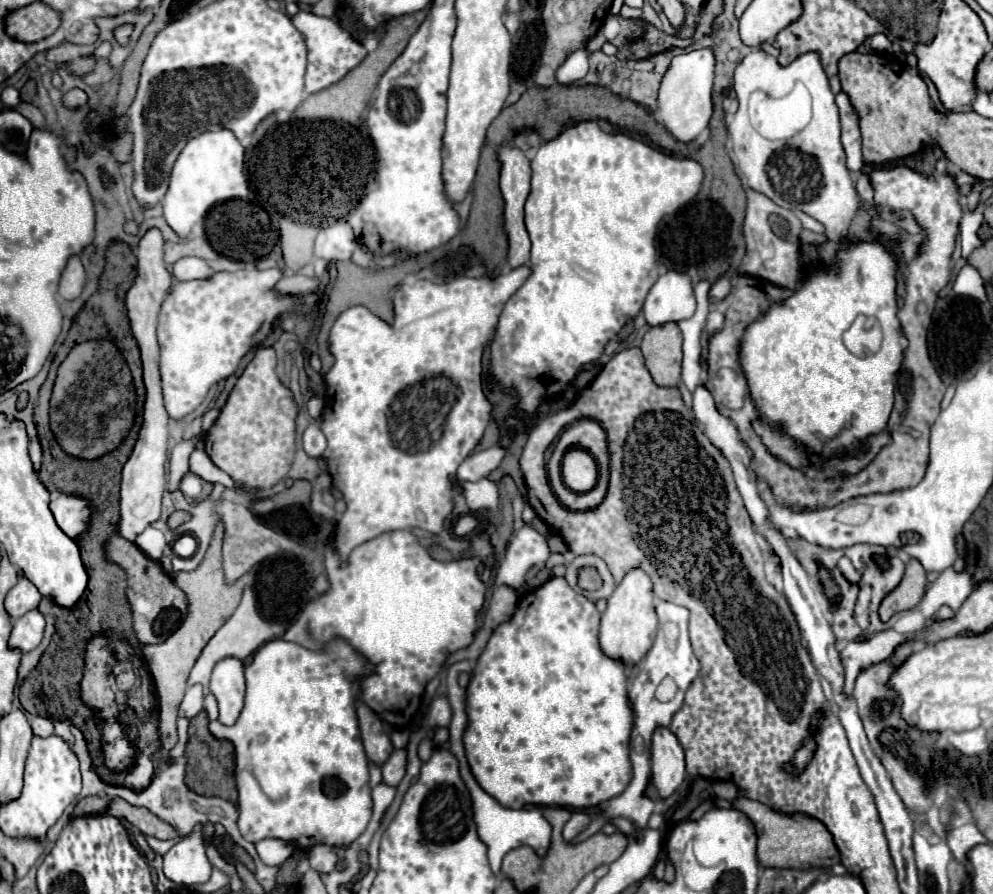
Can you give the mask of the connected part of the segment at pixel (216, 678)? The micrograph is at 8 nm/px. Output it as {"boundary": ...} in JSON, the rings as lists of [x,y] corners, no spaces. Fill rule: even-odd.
{"boundary":[[[226,657],[216,663],[210,679],[210,691],[214,693],[220,717],[218,721],[224,725],[236,723],[246,693],[246,677],[244,677],[244,661],[238,657]]]}

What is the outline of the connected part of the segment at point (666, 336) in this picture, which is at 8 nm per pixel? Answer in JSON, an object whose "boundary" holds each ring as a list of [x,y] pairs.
{"boundary":[[[676,323],[650,327],[640,343],[646,369],[660,387],[678,387],[682,335]]]}

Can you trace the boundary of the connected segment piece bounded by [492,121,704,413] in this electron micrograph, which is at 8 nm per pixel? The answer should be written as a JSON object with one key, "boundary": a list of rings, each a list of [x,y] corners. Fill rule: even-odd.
{"boundary":[[[594,121],[570,123],[566,127],[566,131],[560,133],[556,139],[540,145],[536,157],[532,159],[532,191],[530,191],[530,197],[524,207],[526,209],[526,229],[528,229],[530,241],[532,241],[532,257],[530,257],[532,275],[504,305],[504,311],[498,321],[496,337],[492,343],[492,373],[506,389],[514,389],[520,395],[518,407],[522,411],[534,413],[538,409],[542,397],[551,399],[556,395],[554,393],[562,393],[566,389],[566,385],[572,383],[576,373],[584,369],[586,363],[600,359],[606,341],[614,339],[618,335],[618,331],[622,329],[626,319],[636,317],[636,313],[642,309],[642,303],[644,303],[650,287],[658,279],[658,263],[656,263],[656,247],[654,247],[656,227],[664,215],[676,213],[682,205],[686,205],[688,201],[692,201],[696,197],[702,177],[704,177],[702,167],[694,159],[676,159],[674,155],[662,153],[662,151],[650,147],[648,143],[632,139],[624,133],[608,135]]]}

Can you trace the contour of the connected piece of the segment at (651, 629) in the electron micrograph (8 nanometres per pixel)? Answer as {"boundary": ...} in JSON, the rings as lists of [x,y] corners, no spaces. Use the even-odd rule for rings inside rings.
{"boundary":[[[630,571],[608,597],[608,607],[600,621],[600,647],[610,659],[620,659],[626,665],[638,665],[644,659],[648,647],[652,647],[658,625],[652,601],[652,581],[644,571]]]}

